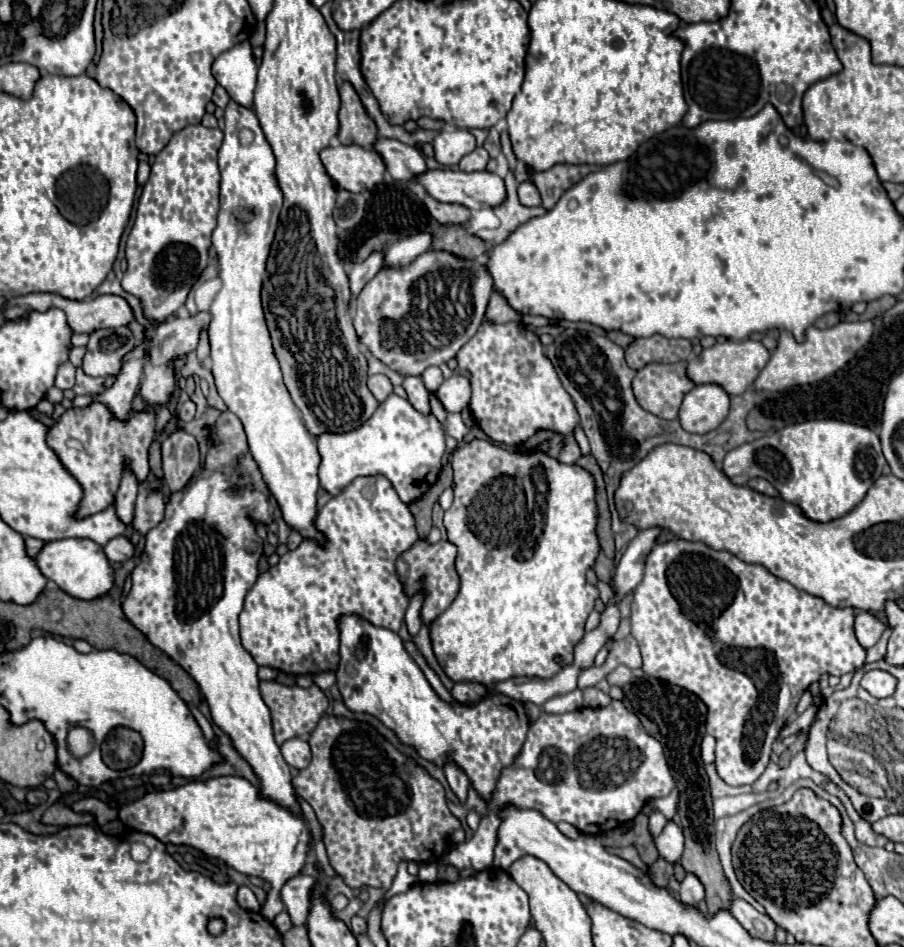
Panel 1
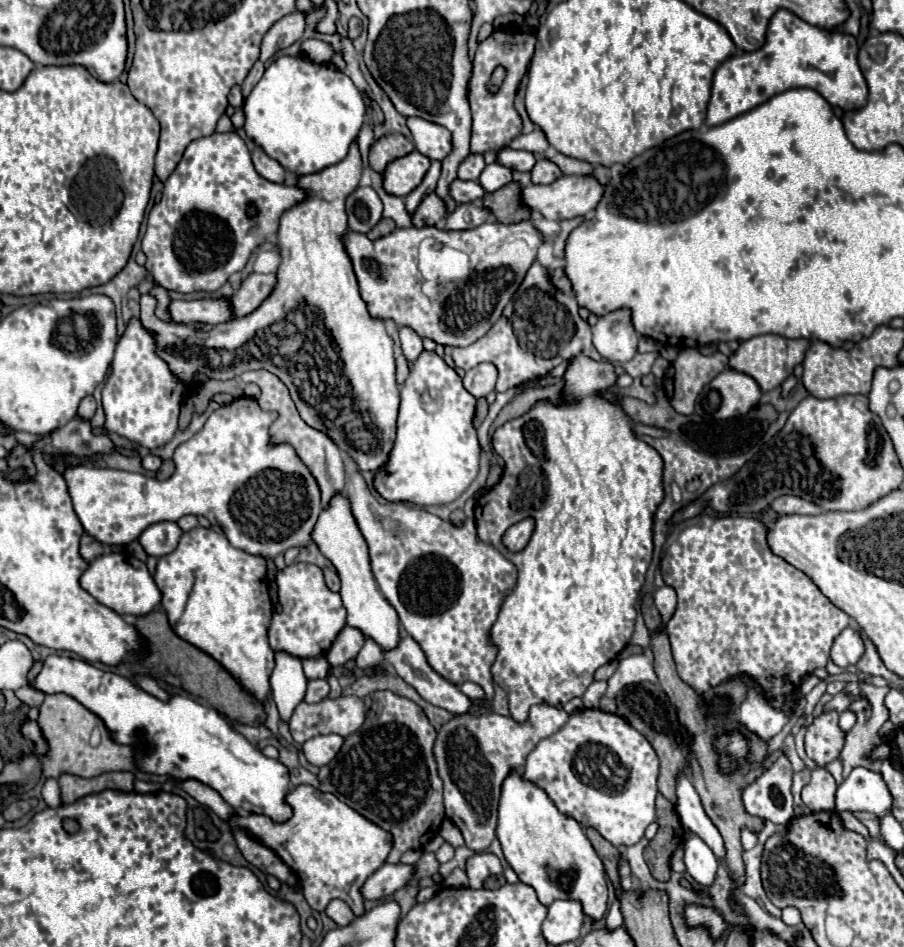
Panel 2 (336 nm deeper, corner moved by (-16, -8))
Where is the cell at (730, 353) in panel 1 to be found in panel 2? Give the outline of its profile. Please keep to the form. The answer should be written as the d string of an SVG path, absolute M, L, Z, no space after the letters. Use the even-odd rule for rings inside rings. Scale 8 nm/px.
M776 334L754 336L754 338L742 342L740 348L730 356L730 368L752 376L752 378L758 382L758 386L760 386L764 392L768 392L768 390L778 388L778 386L792 374L794 366L803 361L805 352L808 349L808 344L810 344L810 342L804 340L804 338L788 340L788 338L782 338L782 336L776 336Z

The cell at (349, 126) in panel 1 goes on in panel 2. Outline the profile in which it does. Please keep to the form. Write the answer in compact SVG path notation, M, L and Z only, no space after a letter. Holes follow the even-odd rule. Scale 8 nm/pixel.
M388 134L384 138L380 138L372 150L370 150L370 166L374 172L384 174L384 168L396 160L402 158L406 154L410 154L414 150L414 144L410 140L406 140L402 134Z

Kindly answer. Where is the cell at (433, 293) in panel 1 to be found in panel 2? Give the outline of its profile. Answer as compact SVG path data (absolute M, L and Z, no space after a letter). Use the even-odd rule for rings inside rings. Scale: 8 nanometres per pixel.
M488 220L478 228L472 230L464 230L464 232L452 232L454 244L458 248L462 248L462 252L466 252L472 258L472 274L468 280L462 280L456 284L456 288L452 288L450 296L440 296L440 298L430 298L428 294L424 294L422 290L422 274L418 272L418 244L424 238L440 238L442 230L438 228L398 228L394 232L390 232L388 236L382 236L378 240L370 240L366 234L360 236L360 232L352 232L348 230L342 240L344 240L344 248L352 260L354 266L354 274L360 286L360 294L366 300L370 314L376 318L392 318L398 326L410 326L414 328L422 338L432 338L436 344L444 344L444 346L470 346L474 344L478 338L482 338L492 324L502 316L504 306L510 302L510 298L514 296L514 292L518 290L520 282L524 280L530 264L536 260L536 252L544 242L542 232L538 232L530 220L522 220L520 224L496 224L496 220Z

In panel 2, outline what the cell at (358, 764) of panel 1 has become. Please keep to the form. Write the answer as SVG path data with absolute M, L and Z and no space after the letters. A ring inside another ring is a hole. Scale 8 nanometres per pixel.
M378 690L372 694L372 706L364 726L352 736L348 736L338 756L330 764L322 766L318 772L322 792L334 794L336 798L346 802L350 808L358 810L368 820L392 832L394 848L388 856L388 862L392 864L400 862L400 856L406 850L424 848L430 842L430 838L438 832L444 820L442 780L436 772L436 762L432 754L434 740L436 740L436 730L416 702L394 694L392 690Z

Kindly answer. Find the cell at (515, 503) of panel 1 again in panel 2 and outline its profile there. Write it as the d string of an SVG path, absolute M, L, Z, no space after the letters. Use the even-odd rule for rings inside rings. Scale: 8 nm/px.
M584 354L574 356L572 360L568 360L568 368L562 376L564 380L564 388L562 388L562 400L560 404L552 404L548 400L538 400L526 414L522 414L516 420L506 422L504 426L500 426L494 432L492 438L492 446L496 450L496 454L500 454L506 462L504 466L504 474L500 478L500 482L486 492L484 496L478 498L476 504L476 528L478 528L478 536L482 542L492 544L494 548L498 548L500 552L504 552L504 556L508 556L512 560L512 564L518 570L518 582L516 588L508 594L508 598L504 600L498 620L492 626L490 632L490 640L498 646L498 658L492 664L492 678L498 686L502 686L508 692L508 700L510 700L510 716L518 722L524 722L528 718L528 710L532 704L540 704L540 702L548 702L552 706L562 706L566 702L570 702L576 696L582 696L584 690L592 684L594 680L594 672L608 664L610 660L614 660L620 650L630 642L632 632L634 632L634 620L636 620L636 600L640 596L640 590L644 586L644 578L646 578L646 570L650 566L652 560L652 552L654 552L654 544L652 544L652 520L654 520L654 512L660 504L660 500L664 498L664 486L662 486L662 470L664 470L664 462L660 460L660 454L648 446L646 442L642 442L634 432L632 432L632 420L630 416L622 410L622 406L618 402L610 402L606 398L602 398L602 392L608 392L614 384L616 384L616 372L614 366L608 360L592 360ZM532 516L536 520L536 530L528 542L528 546L522 552L510 552L504 544L502 544L502 534L506 532L506 528L510 528L512 524L520 522L522 518Z

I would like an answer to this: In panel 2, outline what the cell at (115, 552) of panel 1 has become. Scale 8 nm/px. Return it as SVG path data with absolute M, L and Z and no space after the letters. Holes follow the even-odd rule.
M156 522L140 534L140 544L144 546L148 556L160 558L176 550L180 536L182 536L182 530L176 522Z

